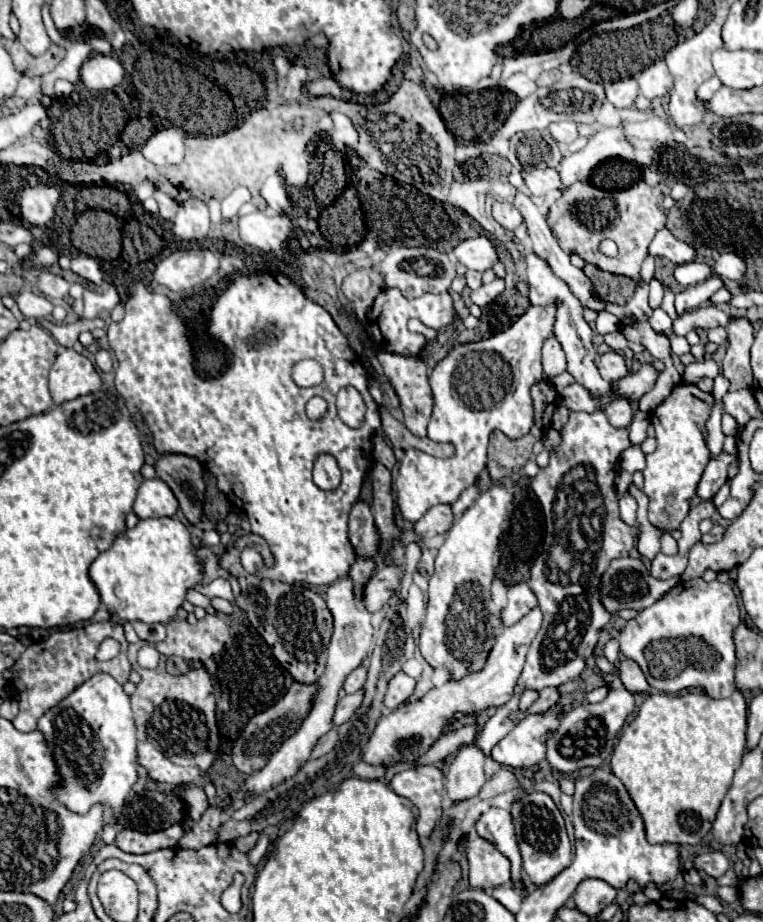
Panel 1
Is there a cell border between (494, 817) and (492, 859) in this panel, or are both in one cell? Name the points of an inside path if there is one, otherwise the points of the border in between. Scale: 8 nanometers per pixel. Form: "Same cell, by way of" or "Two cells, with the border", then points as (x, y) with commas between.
Two cells, with the border (476, 834), (490, 841), (509, 859), (511, 883)

